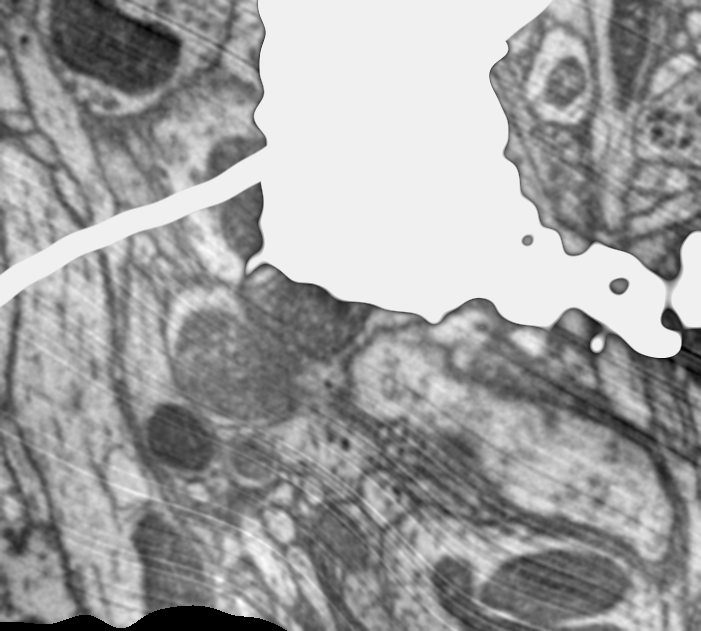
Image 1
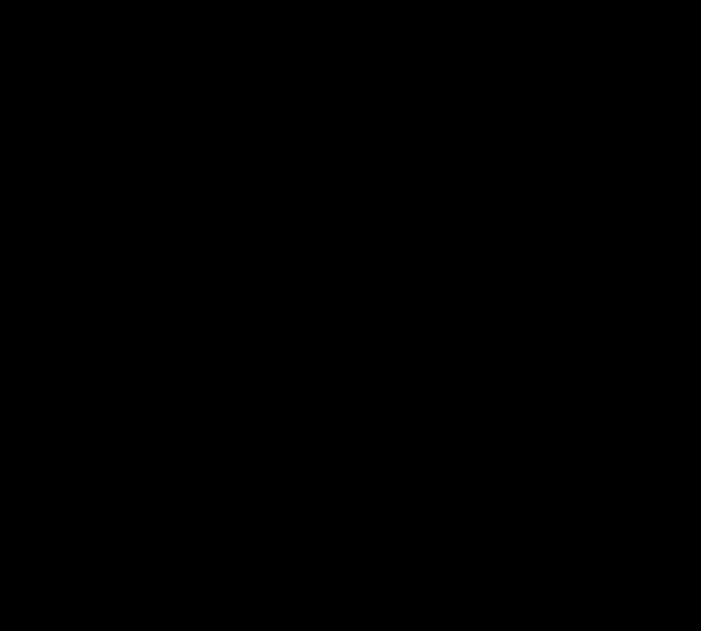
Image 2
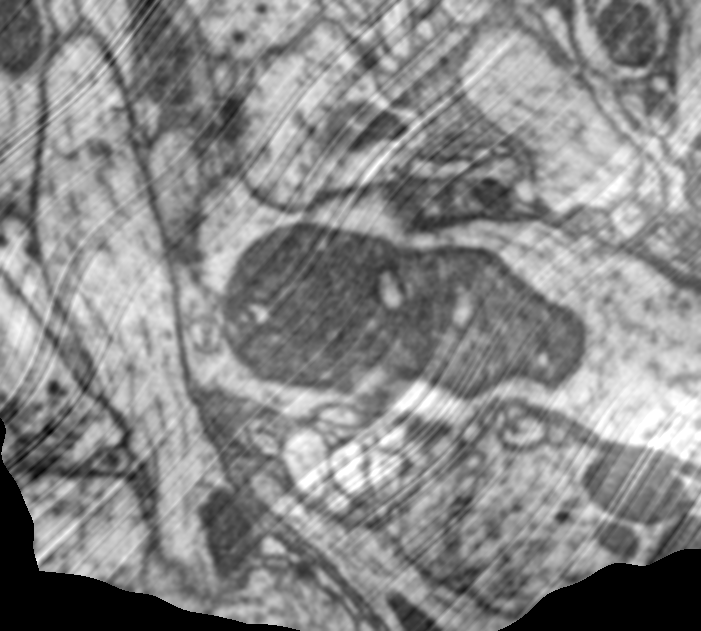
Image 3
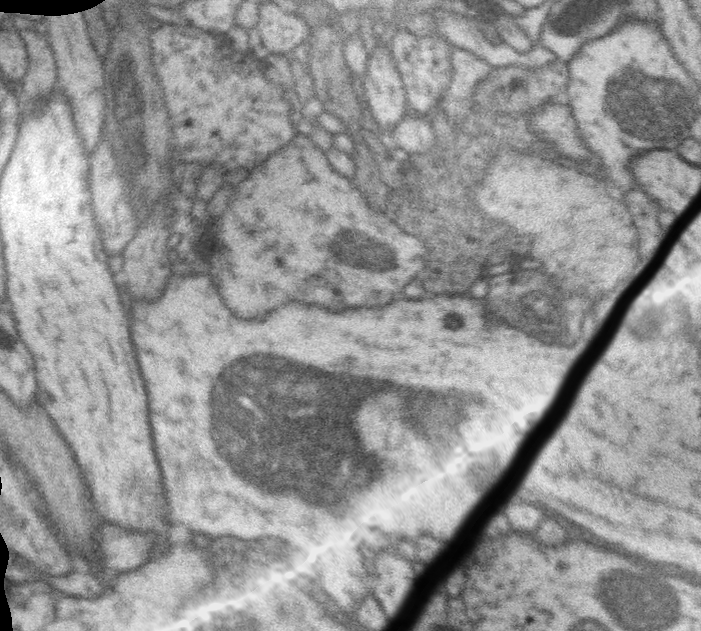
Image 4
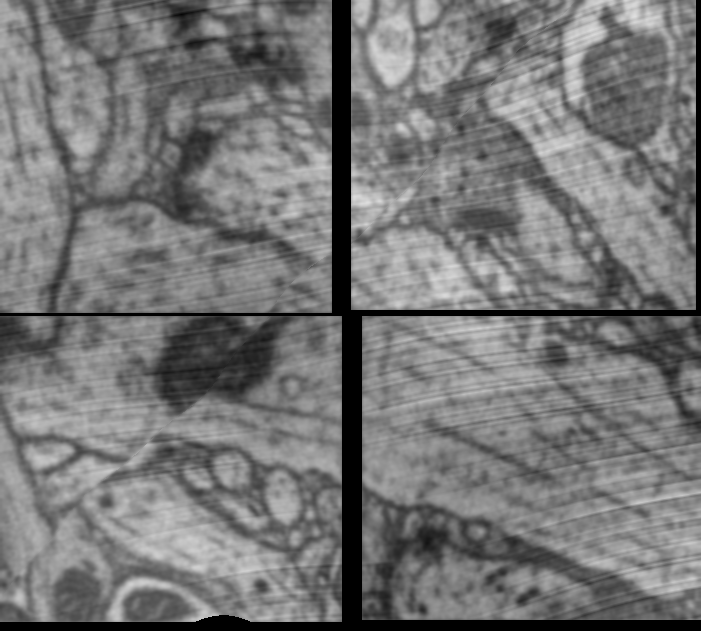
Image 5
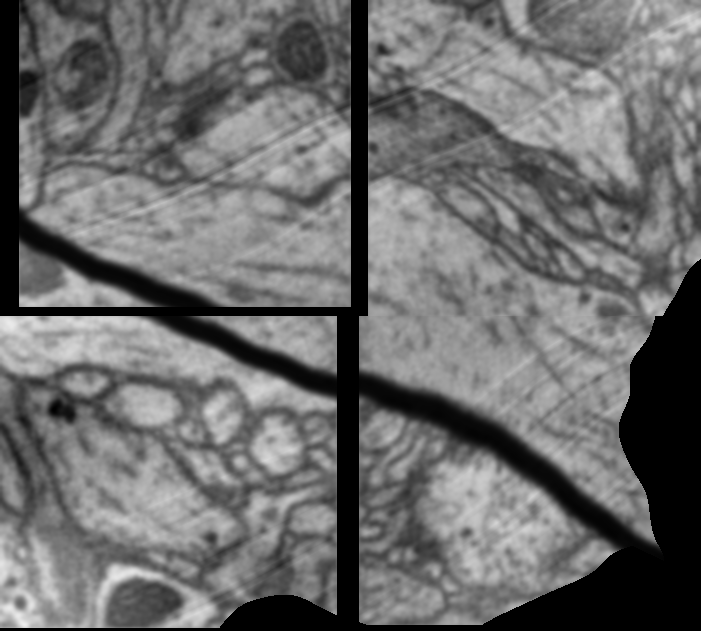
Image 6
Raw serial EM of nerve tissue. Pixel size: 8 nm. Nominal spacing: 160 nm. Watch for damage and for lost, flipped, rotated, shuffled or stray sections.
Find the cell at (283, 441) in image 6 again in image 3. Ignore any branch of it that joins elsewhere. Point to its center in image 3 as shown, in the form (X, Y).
(350, 475)

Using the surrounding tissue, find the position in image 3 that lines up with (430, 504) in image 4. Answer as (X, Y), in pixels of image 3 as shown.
(410, 397)

